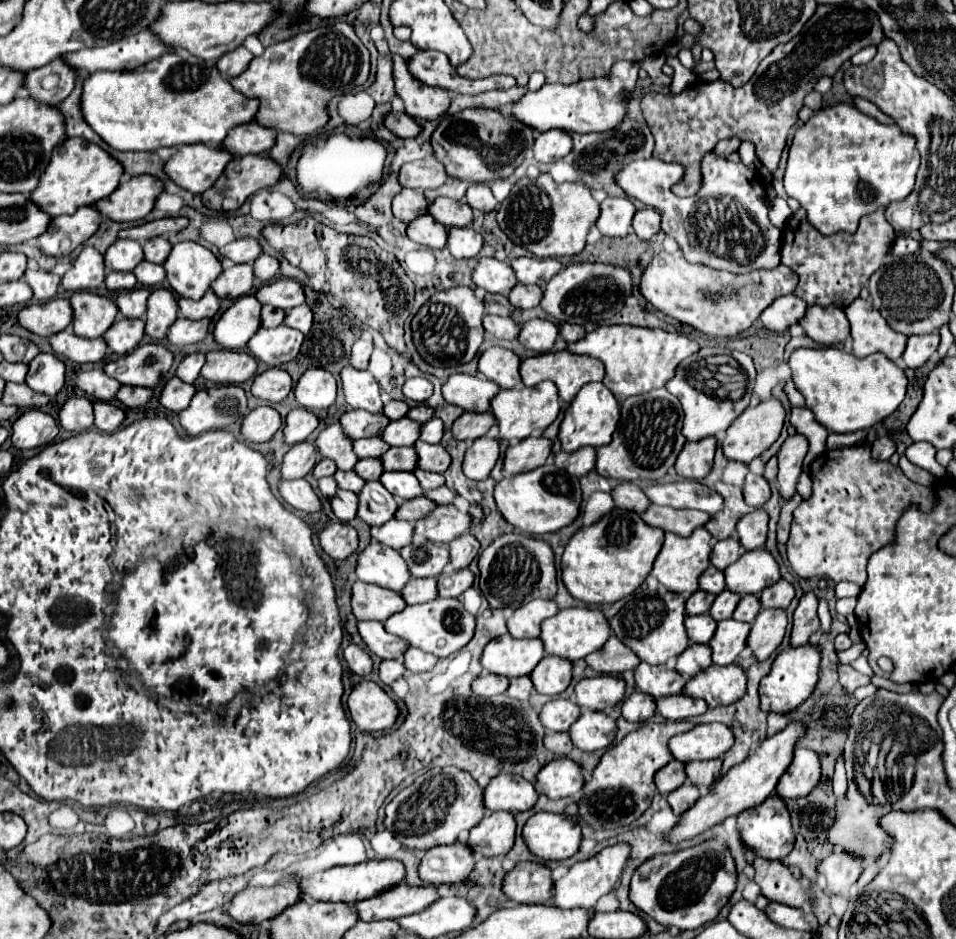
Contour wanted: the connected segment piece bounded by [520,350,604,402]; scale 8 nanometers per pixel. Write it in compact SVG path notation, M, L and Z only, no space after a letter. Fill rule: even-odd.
M562 350L522 360L520 374L526 386L534 386L542 380L552 380L558 386L560 398L572 402L584 384L604 378L604 364L592 356L578 356Z

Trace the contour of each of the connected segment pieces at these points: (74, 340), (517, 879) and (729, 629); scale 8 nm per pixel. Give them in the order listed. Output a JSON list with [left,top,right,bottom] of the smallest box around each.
[[50,330,106,364],[504,860,552,904],[708,618,750,666]]

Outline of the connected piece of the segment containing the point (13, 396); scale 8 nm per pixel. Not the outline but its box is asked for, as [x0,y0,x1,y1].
[4,382,50,408]

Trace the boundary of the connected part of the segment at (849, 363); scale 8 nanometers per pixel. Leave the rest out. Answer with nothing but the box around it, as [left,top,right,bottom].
[788,348,908,432]

